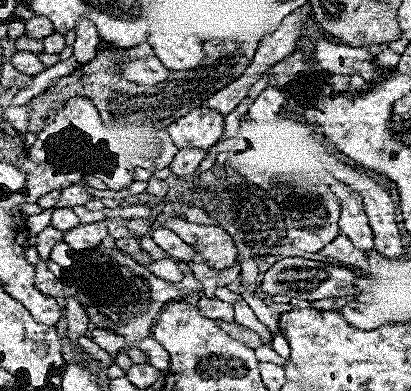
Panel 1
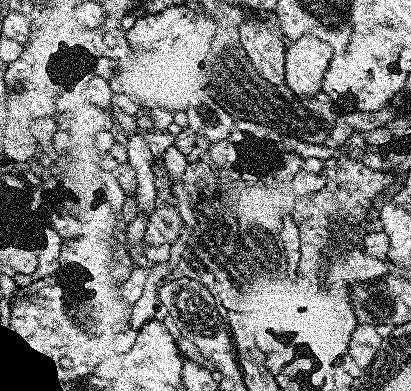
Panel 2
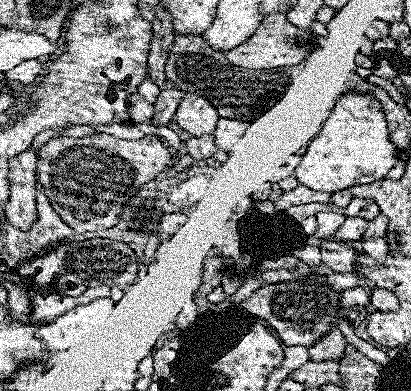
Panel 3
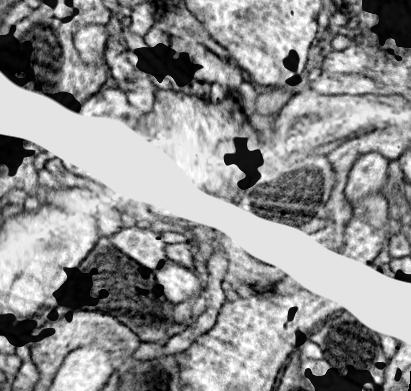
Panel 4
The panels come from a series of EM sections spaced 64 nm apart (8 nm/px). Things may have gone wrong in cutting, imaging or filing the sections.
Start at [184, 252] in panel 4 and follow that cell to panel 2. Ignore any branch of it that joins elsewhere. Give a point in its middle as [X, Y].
[225, 155]

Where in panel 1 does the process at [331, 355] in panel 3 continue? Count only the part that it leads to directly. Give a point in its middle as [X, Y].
[112, 344]

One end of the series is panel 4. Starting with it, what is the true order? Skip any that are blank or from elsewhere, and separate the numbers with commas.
4, 3, 2, 1

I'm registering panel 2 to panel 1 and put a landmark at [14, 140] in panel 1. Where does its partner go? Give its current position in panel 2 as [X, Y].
[133, 1]

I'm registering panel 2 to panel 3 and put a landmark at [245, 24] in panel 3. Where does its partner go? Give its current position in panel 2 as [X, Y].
[295, 47]

